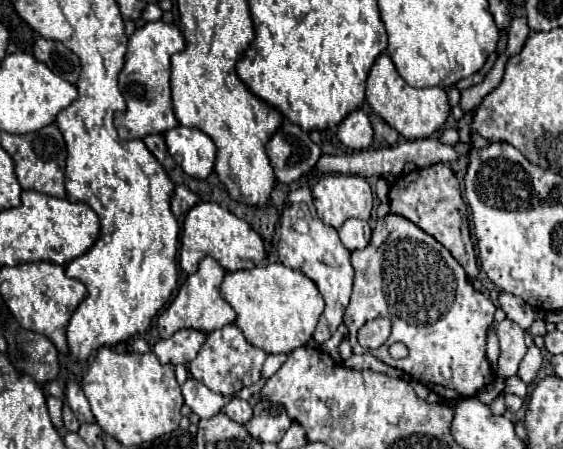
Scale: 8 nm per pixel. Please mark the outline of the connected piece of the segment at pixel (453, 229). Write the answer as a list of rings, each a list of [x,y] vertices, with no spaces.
[[[446,163],[416,169],[414,173],[410,173],[408,181],[406,175],[400,175],[390,187],[390,213],[406,217],[422,231],[432,235],[438,243],[442,243],[452,253],[452,257],[464,267],[468,279],[478,277],[478,265],[468,227],[468,205],[462,199],[460,181]]]

